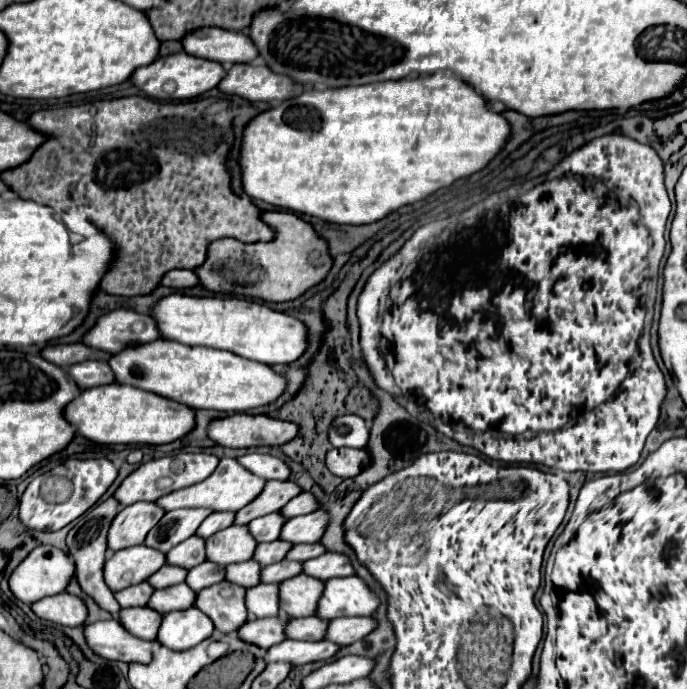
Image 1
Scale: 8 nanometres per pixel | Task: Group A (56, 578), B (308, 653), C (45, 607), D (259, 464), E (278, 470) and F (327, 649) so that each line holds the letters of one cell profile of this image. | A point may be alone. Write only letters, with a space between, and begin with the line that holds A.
A
B F
C
D E

